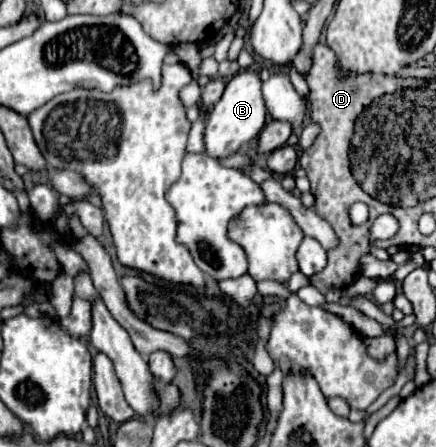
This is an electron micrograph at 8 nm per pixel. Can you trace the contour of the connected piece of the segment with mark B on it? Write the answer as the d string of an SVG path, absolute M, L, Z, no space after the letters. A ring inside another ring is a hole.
M242 71L228 81L222 99L210 109L210 117L206 121L206 129L204 129L206 155L216 159L226 159L262 131L266 107L264 107L260 85L262 85L260 77L252 71Z

